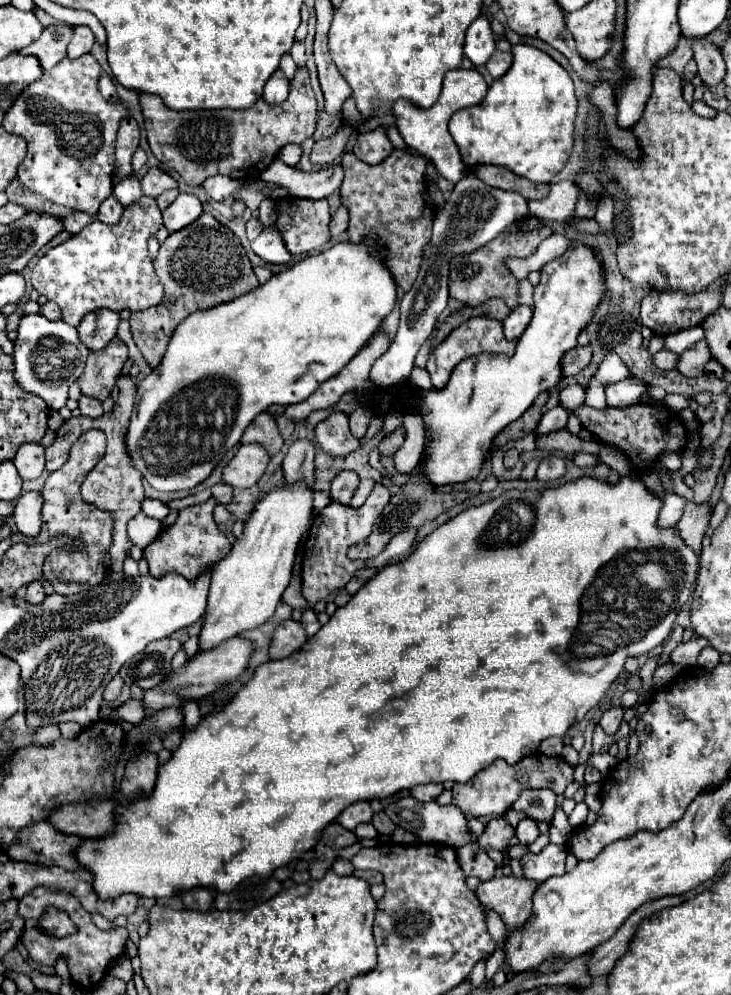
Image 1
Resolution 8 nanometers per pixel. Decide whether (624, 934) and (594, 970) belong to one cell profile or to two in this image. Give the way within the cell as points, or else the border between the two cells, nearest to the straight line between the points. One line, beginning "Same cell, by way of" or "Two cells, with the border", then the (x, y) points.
Same cell, by way of (594, 961)

